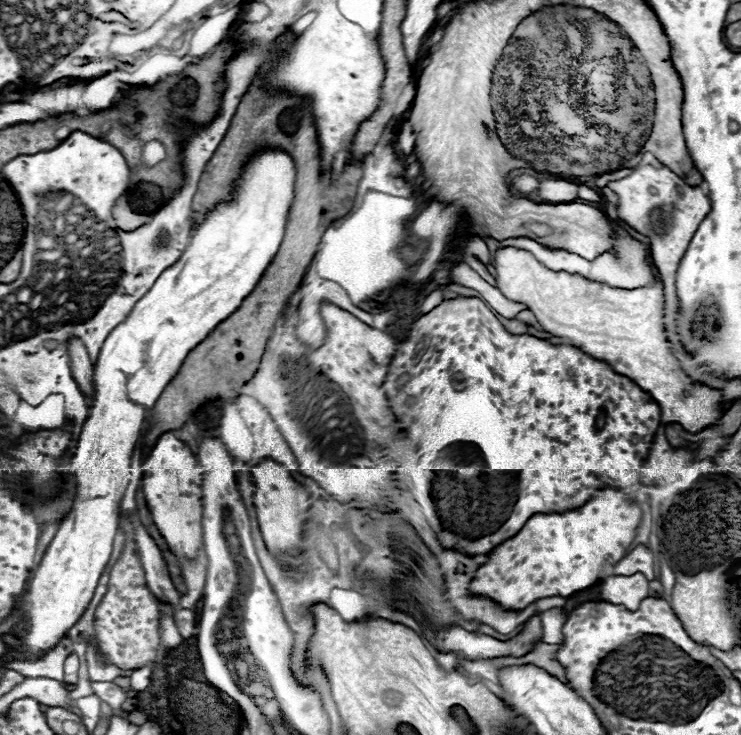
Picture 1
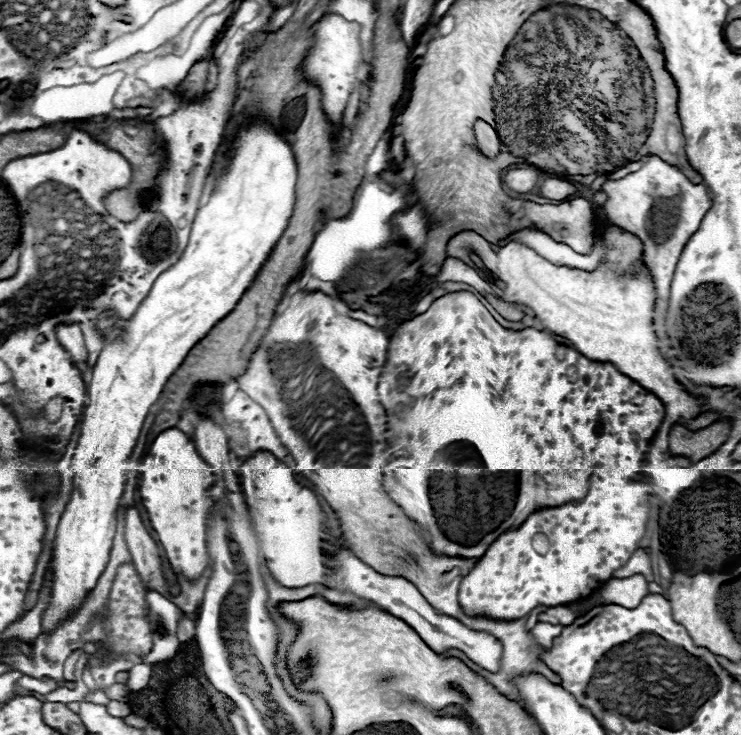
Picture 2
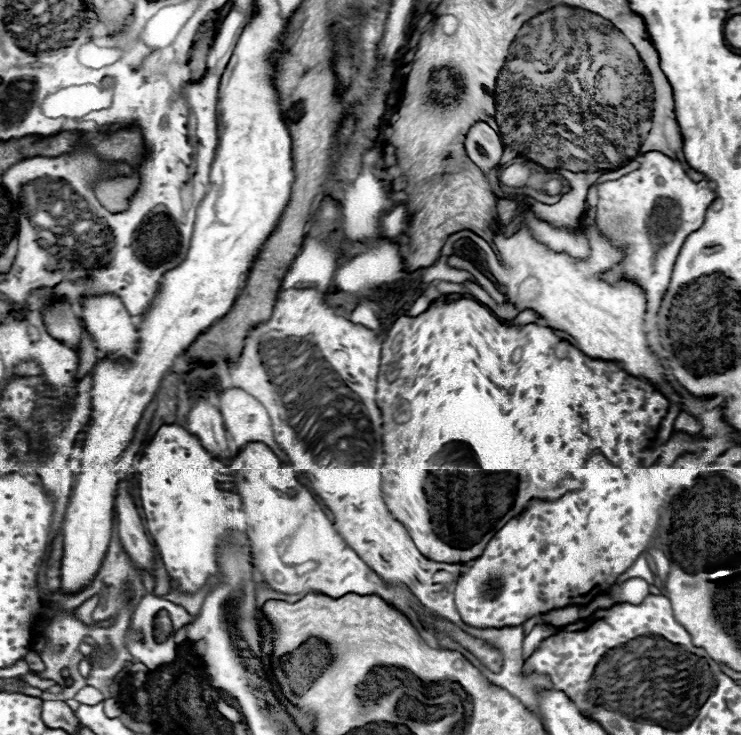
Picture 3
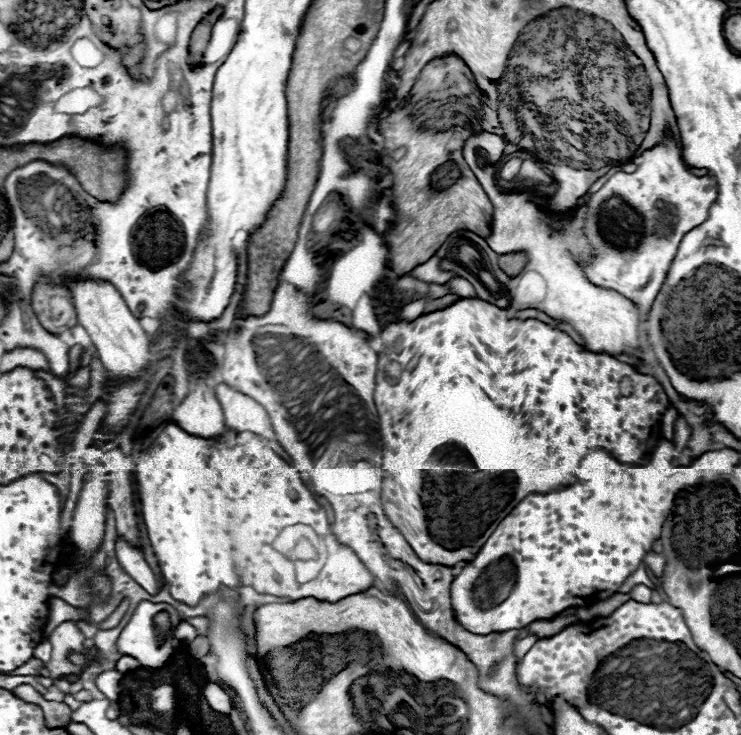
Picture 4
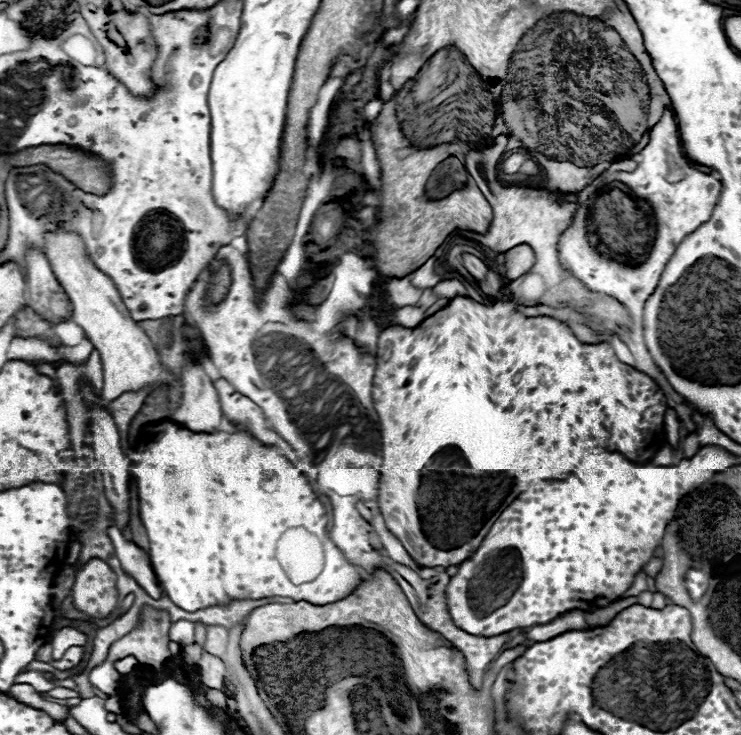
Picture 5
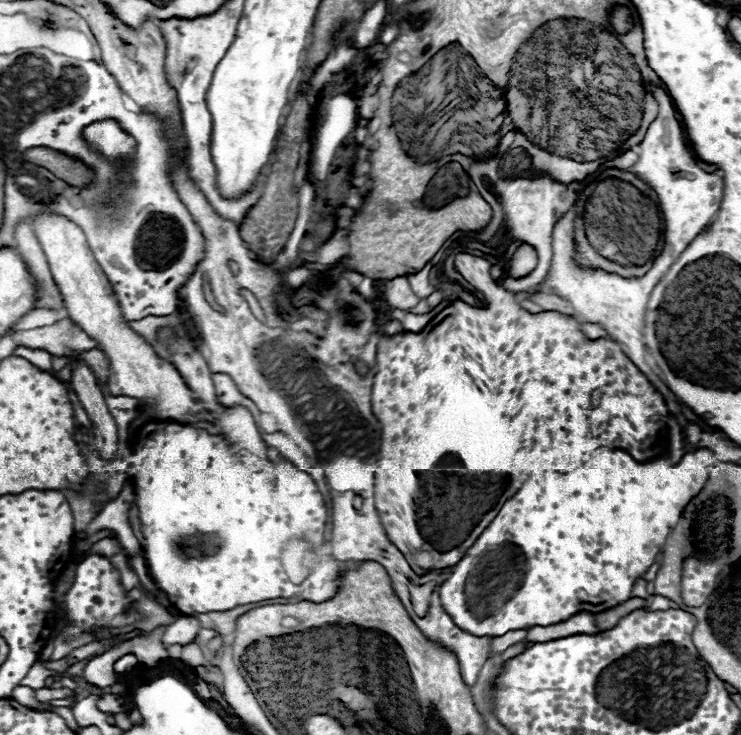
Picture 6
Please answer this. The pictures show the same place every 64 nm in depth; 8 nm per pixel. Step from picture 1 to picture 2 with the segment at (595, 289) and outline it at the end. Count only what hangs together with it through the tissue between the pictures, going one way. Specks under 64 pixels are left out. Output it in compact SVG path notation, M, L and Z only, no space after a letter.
M604 226L600 228L598 244L606 246L606 264L598 266L594 272L556 266L522 242L508 242L500 246L498 280L504 284L502 298L506 302L528 306L548 332L568 338L572 346L586 358L612 362L622 374L654 392L664 402L666 416L660 424L660 430L656 432L650 452L658 460L668 460L666 438L672 424L678 422L678 418L696 418L700 414L702 400L686 394L684 386L676 382L670 364L658 352L658 338L654 336L652 328L652 282L644 276L622 276L622 272L632 272L632 266L626 264L626 256L636 256L640 252L638 240Z

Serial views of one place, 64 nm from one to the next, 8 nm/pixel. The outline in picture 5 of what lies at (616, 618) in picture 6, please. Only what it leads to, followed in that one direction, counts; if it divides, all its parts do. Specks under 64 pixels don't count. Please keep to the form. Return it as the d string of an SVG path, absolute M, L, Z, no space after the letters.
M620 598L620 600L612 602L606 608L598 608L594 612L586 612L586 622L590 626L606 626L608 622L612 622L612 618L616 618L616 614L620 614L620 610L626 610L632 604L634 604L634 598Z

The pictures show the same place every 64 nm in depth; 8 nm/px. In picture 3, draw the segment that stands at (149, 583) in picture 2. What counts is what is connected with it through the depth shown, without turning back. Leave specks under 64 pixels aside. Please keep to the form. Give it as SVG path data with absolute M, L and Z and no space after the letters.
M120 474L122 480L118 482L116 498L114 498L114 510L118 514L118 534L122 540L124 550L134 558L136 564L152 572L152 556L154 556L154 546L150 544L140 514L134 506L134 500L128 490L126 474Z

